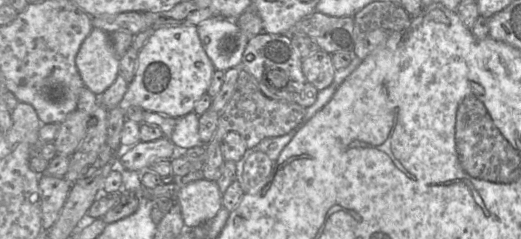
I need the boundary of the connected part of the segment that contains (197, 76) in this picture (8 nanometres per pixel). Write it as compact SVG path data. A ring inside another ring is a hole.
M186 25L186 26L170 26L170 27L160 27L160 28L153 28L154 32L148 39L148 41L145 43L145 45L142 47L142 49L139 51L138 55L138 65L136 68L136 72L134 75L133 80L129 83L128 89L123 97L123 99L120 102L120 108L123 111L125 115L125 120L126 120L126 112L127 109L130 106L139 106L145 111L151 111L151 112L156 112L159 114L167 114L173 118L182 118L185 115L193 112L194 107L197 103L197 101L205 94L207 93L207 90L211 84L212 76L215 72L214 65L212 61L209 59L207 54L205 53L199 35L198 35L198 30L197 26L195 25Z

